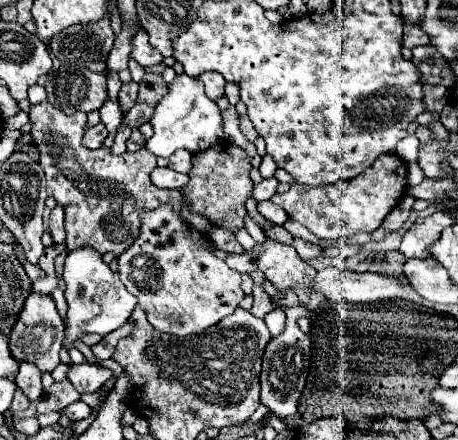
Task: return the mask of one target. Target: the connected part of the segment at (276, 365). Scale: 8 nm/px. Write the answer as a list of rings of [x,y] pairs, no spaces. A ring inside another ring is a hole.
[[[286,308],[286,330],[280,336],[274,336],[266,350],[264,350],[264,362],[262,362],[262,374],[260,374],[260,384],[262,384],[262,392],[260,392],[260,400],[262,404],[266,404],[270,408],[270,412],[274,412],[280,418],[292,416],[296,414],[298,408],[298,398],[304,390],[308,372],[310,372],[310,362],[312,362],[312,342],[310,338],[300,330],[298,326],[298,318],[300,318],[300,308]]]

